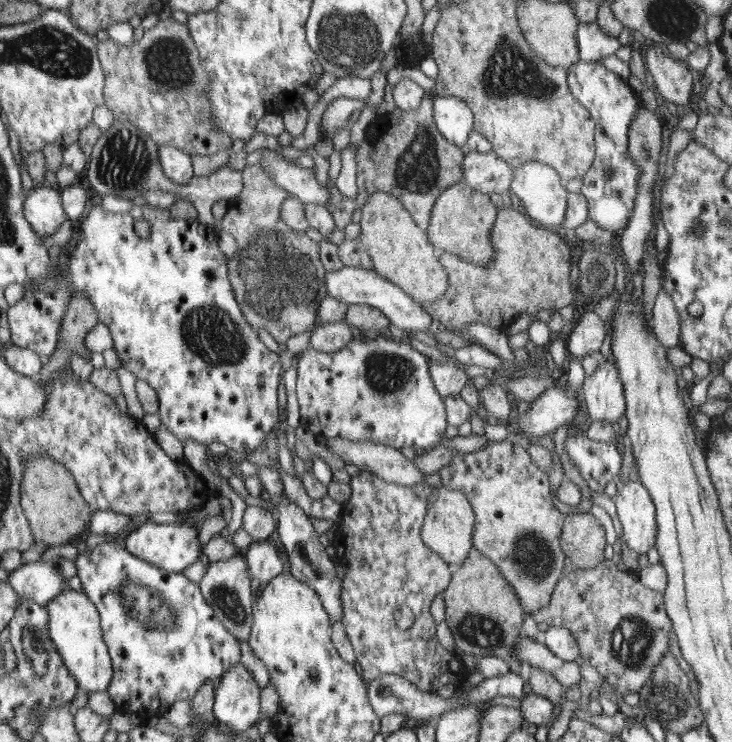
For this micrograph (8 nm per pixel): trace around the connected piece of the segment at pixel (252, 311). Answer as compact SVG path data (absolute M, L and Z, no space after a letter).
M259 163L246 165L242 169L244 187L241 194L229 201L228 211L221 221L221 228L233 236L236 251L229 264L230 282L239 301L248 306L246 318L255 329L265 328L279 343L286 343L291 336L300 332L313 331L322 322L317 322L317 308L325 298L330 298L329 288L326 287L326 274L320 260L320 242L314 242L310 234L298 232L290 228L282 219L282 206L292 196L286 187L278 185Z

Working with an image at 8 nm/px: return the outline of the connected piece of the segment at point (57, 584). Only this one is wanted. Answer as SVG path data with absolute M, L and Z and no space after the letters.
M54 560L50 564L42 561L24 563L14 569L7 577L8 585L21 598L29 598L38 604L46 605L59 592L69 588L63 574Z

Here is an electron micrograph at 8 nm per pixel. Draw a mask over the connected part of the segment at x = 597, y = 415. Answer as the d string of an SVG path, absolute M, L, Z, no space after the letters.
M598 353L597 359L595 371L585 375L581 386L582 396L593 421L606 421L615 425L626 410L623 384L612 356L603 360Z

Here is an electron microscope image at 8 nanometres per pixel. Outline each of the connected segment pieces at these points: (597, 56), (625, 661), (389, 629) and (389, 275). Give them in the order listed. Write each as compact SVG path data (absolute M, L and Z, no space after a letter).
M596 21L578 26L577 43L580 51L579 60L582 62L601 61L608 55L615 54L621 46L618 39L606 34Z
M604 559L602 564L599 564L594 568L575 568L571 573L568 573L560 582L557 584L557 589L554 590L554 602L546 608L541 608L539 611L531 613L536 623L545 622L549 627L563 627L568 629L574 638L578 641L581 657L590 666L596 668L600 676L612 687L616 688L618 692L622 694L640 692L645 687L645 682L651 677L653 668L656 666L663 657L663 654L669 650L668 645L668 631L673 626L672 621L668 618L667 612L665 611L665 604L663 603L662 593L653 593L648 590L647 587L641 584L636 577L636 573L628 570L620 571L616 567L616 564L612 559Z
M366 471L351 478L350 500L342 505L341 520L331 533L332 545L336 549L336 560L344 564L344 580L341 584L341 622L349 638L356 664L362 670L366 682L376 681L386 674L400 675L422 691L440 690L442 686L460 687L468 673L461 658L452 656L436 640L436 624L430 612L432 601L450 582L453 572L449 563L429 546L421 537L429 502L434 487L418 483L402 485L386 482L385 479Z
M386 191L371 194L355 219L362 229L359 238L366 246L378 275L398 286L417 303L437 301L449 289L449 276L446 276L445 266L436 258L434 246L428 242L426 232L414 224L409 211L400 201Z

